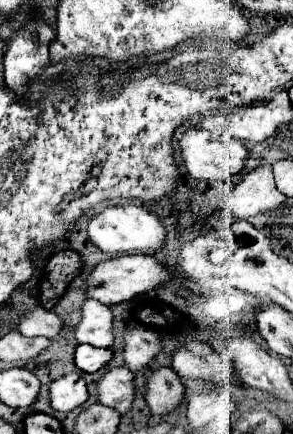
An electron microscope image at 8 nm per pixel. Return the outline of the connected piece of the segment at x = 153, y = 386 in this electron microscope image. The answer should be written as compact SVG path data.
M158 369L146 385L146 401L152 413L166 415L174 411L184 397L184 383L174 369Z

